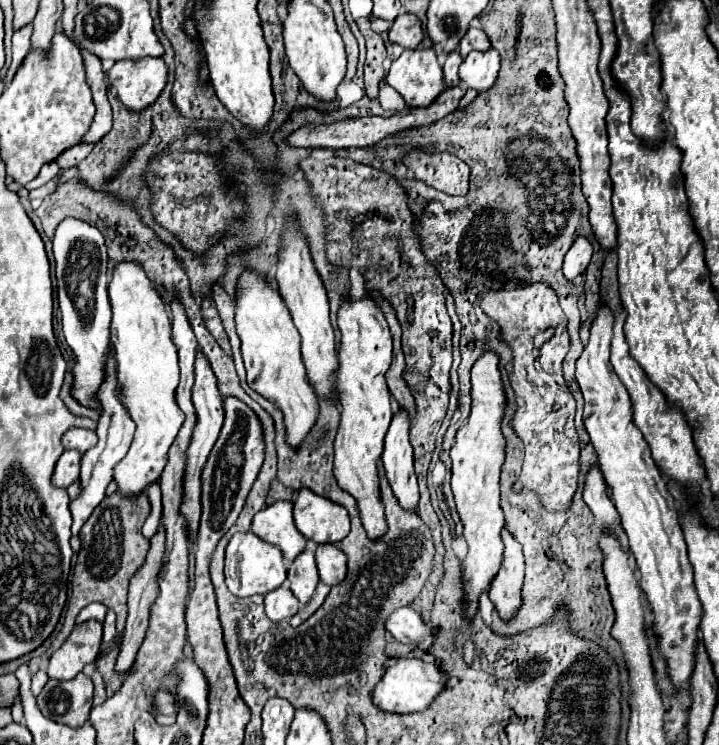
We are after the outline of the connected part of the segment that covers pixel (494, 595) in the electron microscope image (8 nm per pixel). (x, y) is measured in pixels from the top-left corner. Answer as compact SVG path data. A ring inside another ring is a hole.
M507 528L501 532L505 552L503 552L503 562L493 576L493 584L489 586L489 598L499 610L499 616L503 620L509 620L521 604L521 586L523 586L523 552L521 544L511 536Z

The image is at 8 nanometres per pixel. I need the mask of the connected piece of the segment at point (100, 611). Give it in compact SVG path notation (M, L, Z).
M89 604L89 606L85 606L85 608L79 612L77 622L79 622L79 624L81 624L81 622L87 622L87 620L103 622L103 620L105 620L105 610L107 610L107 606L103 606L103 604Z

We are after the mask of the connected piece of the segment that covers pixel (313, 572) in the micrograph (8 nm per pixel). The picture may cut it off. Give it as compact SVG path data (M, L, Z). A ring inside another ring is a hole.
M303 550L293 560L293 564L289 566L289 572L287 572L287 580L289 580L291 592L297 596L297 600L301 604L307 604L319 582L315 554L311 550Z

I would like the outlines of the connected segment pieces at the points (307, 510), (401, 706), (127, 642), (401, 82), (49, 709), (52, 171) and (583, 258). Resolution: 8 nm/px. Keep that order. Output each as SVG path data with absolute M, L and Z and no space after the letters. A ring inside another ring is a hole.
M309 488L297 490L293 518L297 530L317 544L337 544L349 534L351 528L349 514L343 506L311 492Z
M397 658L395 662L389 664L385 676L381 678L381 684L375 686L373 702L385 712L395 712L395 714L423 712L445 690L445 684L447 684L447 674L439 664L429 664L421 658Z
M159 524L157 534L151 538L151 548L149 548L149 554L145 558L145 564L139 568L137 576L133 576L133 580L129 584L129 618L127 618L127 628L123 632L121 654L119 654L119 660L117 660L117 670L119 672L125 672L133 664L137 648L141 646L141 642L145 638L147 624L149 624L149 608L151 608L151 604L153 604L153 600L157 598L157 592L159 592L157 590L157 576L161 572L163 554L165 554L165 528L163 528L163 524Z
M433 48L405 50L393 60L385 80L411 108L425 108L443 92L443 70Z
M77 674L73 680L49 680L37 696L41 712L61 724L79 728L87 722L93 704L93 682L91 678Z
M49 162L49 164L45 164L43 168L41 168L41 172L37 174L37 178L33 178L29 184L25 184L25 188L27 190L33 190L33 188L39 188L39 186L43 186L45 182L49 182L55 174L59 172L59 166L57 166L57 162Z
M579 236L573 246L569 248L569 252L565 254L565 262L563 262L563 274L567 280L575 280L577 276L581 276L587 268L587 264L591 262L591 254L593 254L593 246L589 242L589 238Z

